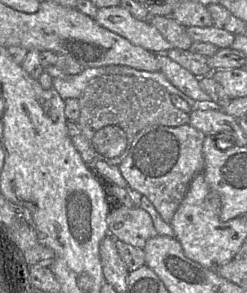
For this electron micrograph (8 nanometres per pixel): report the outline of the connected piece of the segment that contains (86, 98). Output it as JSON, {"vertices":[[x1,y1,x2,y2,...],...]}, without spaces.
{"vertices":[[104,74,101,76,94,77,89,81,88,85,85,87,85,89,79,96,78,100,79,100,80,116,76,123,83,132,85,138,87,139,87,142,94,153,95,160,101,160,110,165,118,166,127,157,133,144,134,137,137,135,137,133,139,133,143,129,158,126,178,127,181,125,189,124,190,122,190,114,177,108,172,103,171,94,165,87,163,87,156,80,135,75]]}

